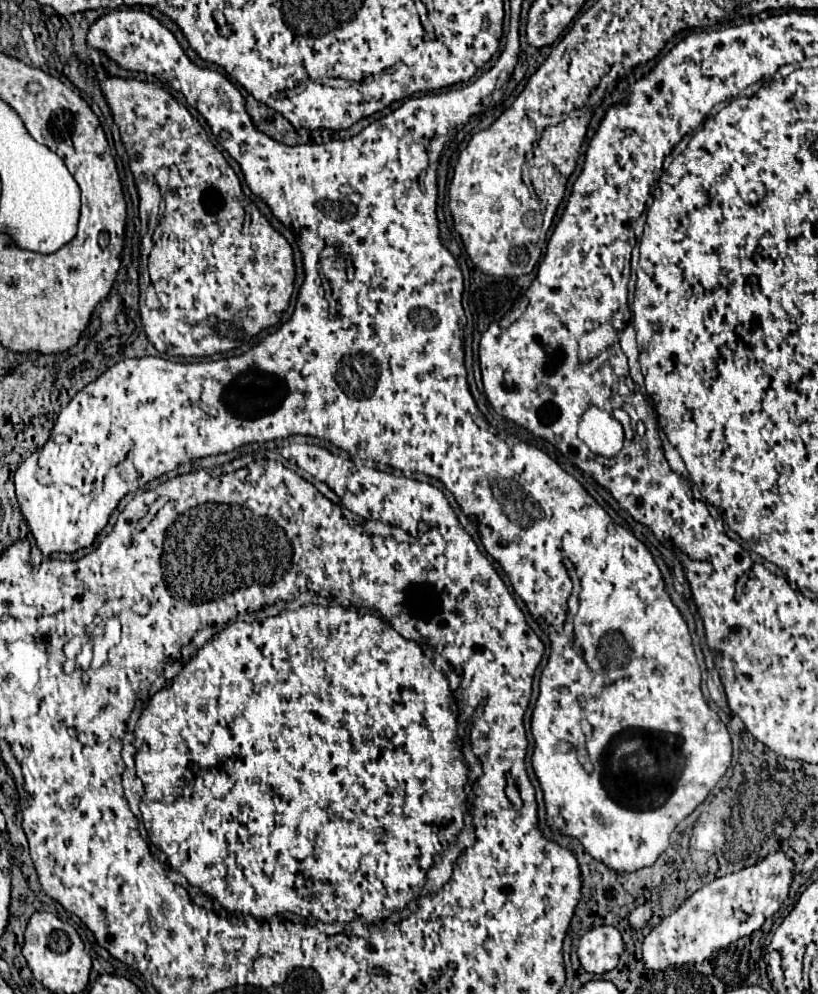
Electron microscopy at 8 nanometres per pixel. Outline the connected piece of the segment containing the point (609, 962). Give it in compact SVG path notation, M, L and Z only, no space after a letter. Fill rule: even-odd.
M607 925L587 931L579 939L579 947L577 947L581 967L587 973L595 973L595 975L611 971L619 963L621 951L623 951L623 939L619 931Z

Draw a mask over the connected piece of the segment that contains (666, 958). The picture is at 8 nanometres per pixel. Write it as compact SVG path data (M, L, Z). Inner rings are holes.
M775 851L751 867L707 883L697 893L693 893L675 913L651 929L643 941L645 965L649 969L667 969L669 965L699 963L705 961L713 951L725 949L739 938L761 929L761 925L773 917L787 899L793 881L793 869L793 859L789 859L783 851ZM737 911L747 915L745 921L737 917Z

